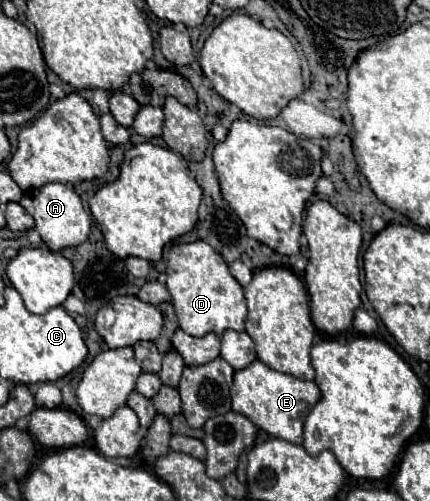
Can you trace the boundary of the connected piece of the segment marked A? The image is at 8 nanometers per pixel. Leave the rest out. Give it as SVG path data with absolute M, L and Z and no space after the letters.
M49 182L41 188L25 192L23 200L19 202L35 220L35 230L41 234L43 242L49 246L49 250L59 252L69 246L79 246L81 242L87 240L91 232L91 218L85 212L81 198L75 194L71 184L61 184L61 182Z

